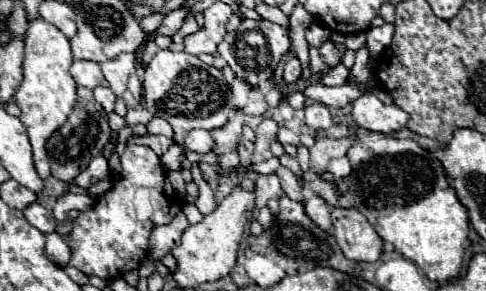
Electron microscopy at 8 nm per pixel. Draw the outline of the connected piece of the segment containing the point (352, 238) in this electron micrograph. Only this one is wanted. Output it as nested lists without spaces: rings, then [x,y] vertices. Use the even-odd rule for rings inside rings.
[[[333,209],[333,235],[345,257],[353,261],[379,261],[383,253],[383,239],[369,225],[367,217],[357,209]]]

